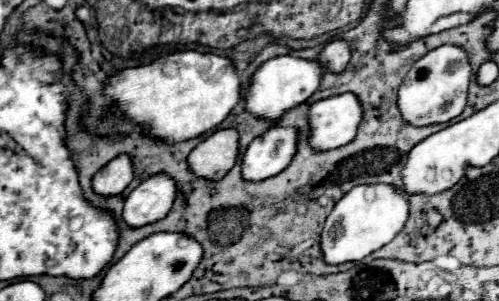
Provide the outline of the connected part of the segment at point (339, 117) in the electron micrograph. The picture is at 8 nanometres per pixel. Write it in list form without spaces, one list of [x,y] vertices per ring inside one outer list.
[[[352,93],[316,101],[308,111],[306,141],[312,151],[332,151],[350,143],[362,119],[362,107]]]

